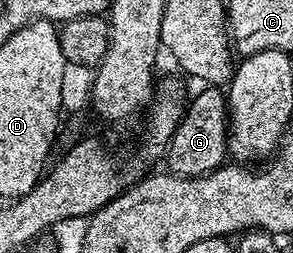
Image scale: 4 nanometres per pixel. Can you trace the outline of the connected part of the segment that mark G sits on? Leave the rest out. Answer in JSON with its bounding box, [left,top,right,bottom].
[165,87,228,177]

